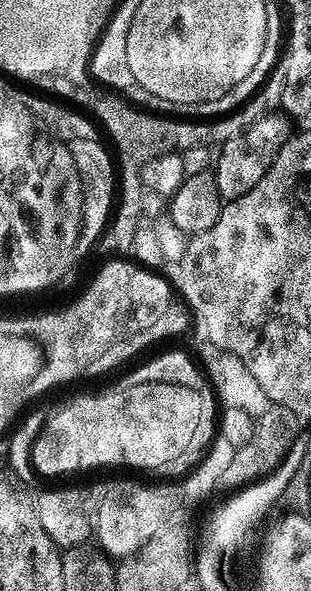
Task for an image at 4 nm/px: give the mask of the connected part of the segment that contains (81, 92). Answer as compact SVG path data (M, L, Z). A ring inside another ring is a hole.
M271 73L270 77L259 86L255 97L248 102L241 103L237 108L234 108L238 110L216 119L215 122L180 122L181 120L177 117L151 113L147 109L139 108L128 102L118 92L99 92L97 89L89 90L86 86L74 87L70 82L64 83L62 90L68 97L75 98L79 102L77 103L79 107L89 111L94 122L105 133L106 130L110 133L109 141L115 151L126 150L126 154L138 154L138 158L153 160L156 157L177 154L197 146L213 147L215 144L221 144L240 136L256 121L281 107L284 80L281 73Z

